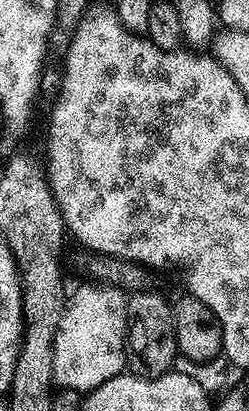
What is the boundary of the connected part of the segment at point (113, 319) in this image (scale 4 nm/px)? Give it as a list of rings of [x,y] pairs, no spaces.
[[[112,285],[81,287],[68,296],[53,338],[53,381],[66,391],[88,393],[127,367],[127,305],[122,288]]]

